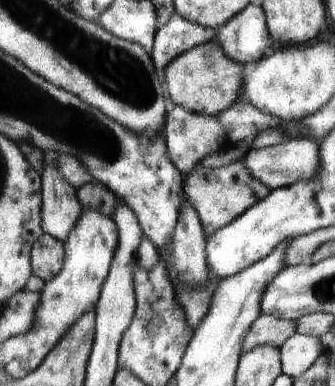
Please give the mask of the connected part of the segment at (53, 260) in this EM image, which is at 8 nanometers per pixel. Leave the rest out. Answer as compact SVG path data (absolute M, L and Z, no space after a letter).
M44 233L39 245L35 245L30 253L33 275L45 281L53 280L62 271L65 259L65 243Z

